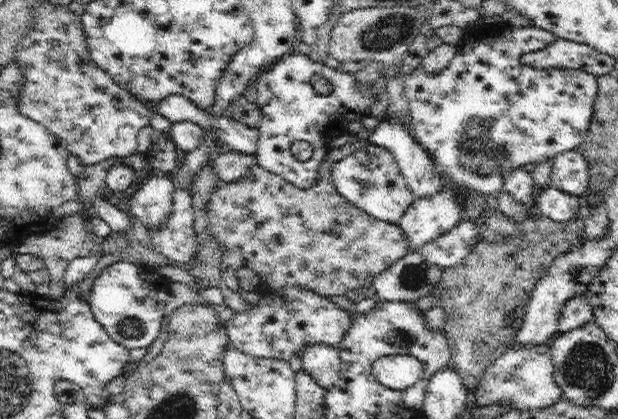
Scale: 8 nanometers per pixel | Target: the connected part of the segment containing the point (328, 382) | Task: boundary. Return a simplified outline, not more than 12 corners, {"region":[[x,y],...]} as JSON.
{"region":[[311,345],[302,370],[326,391],[340,377],[337,346]]}

